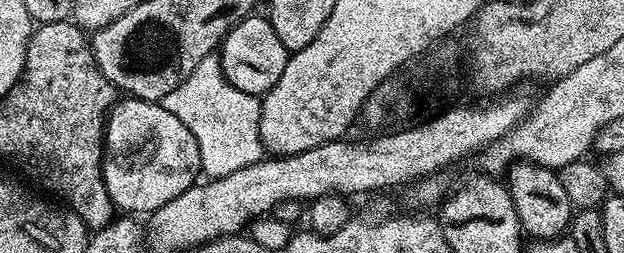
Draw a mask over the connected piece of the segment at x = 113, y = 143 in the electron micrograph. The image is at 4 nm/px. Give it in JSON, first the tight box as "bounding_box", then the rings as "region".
{"bounding_box":[103,99,201,214],"region":[[[120,99],[107,116],[107,127],[103,133],[103,150],[105,190],[109,190],[109,198],[116,209],[123,214],[155,212],[170,199],[193,187],[201,176],[201,150],[197,150],[197,138],[189,134],[189,126],[185,126],[185,122],[177,118],[177,114],[169,114],[169,110],[163,107],[162,103],[154,100]]]}

